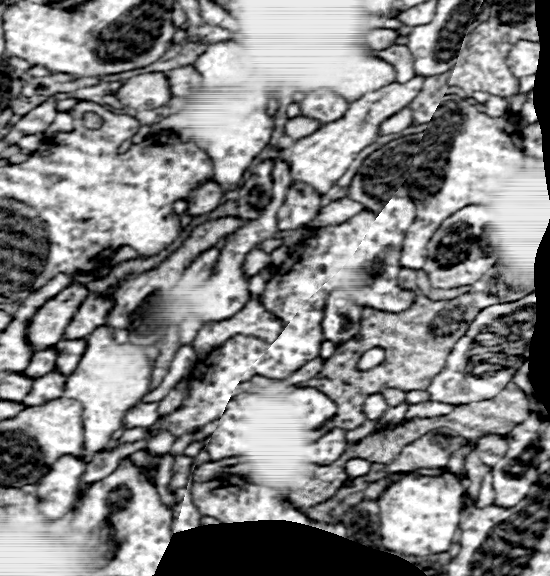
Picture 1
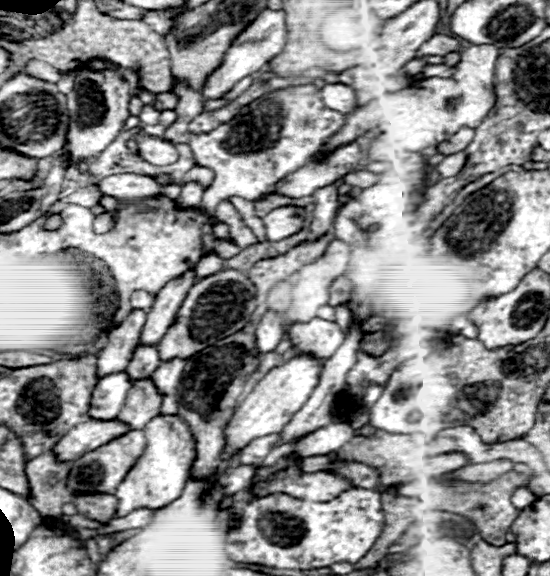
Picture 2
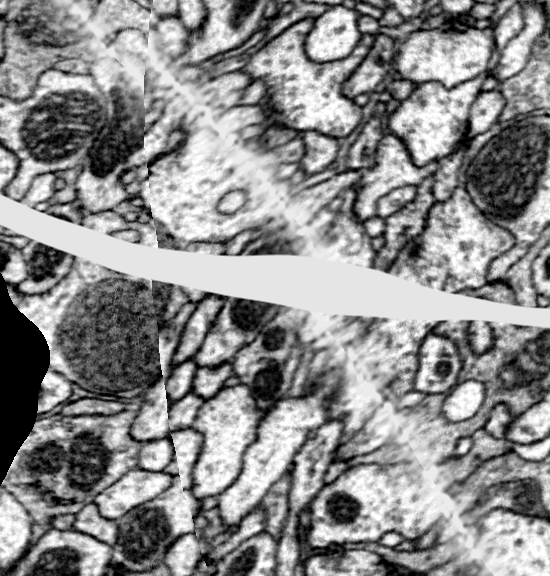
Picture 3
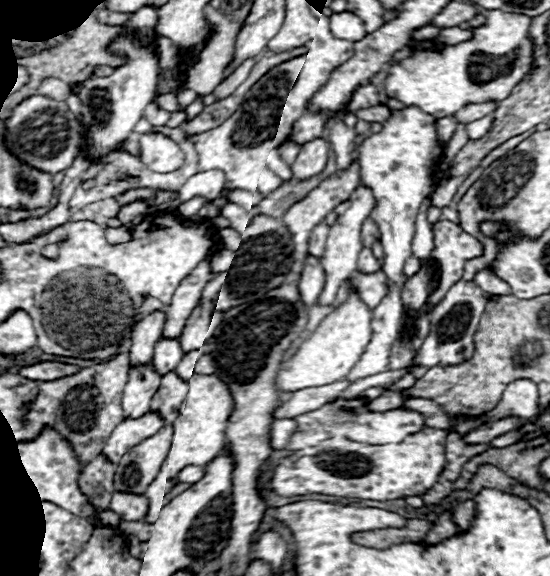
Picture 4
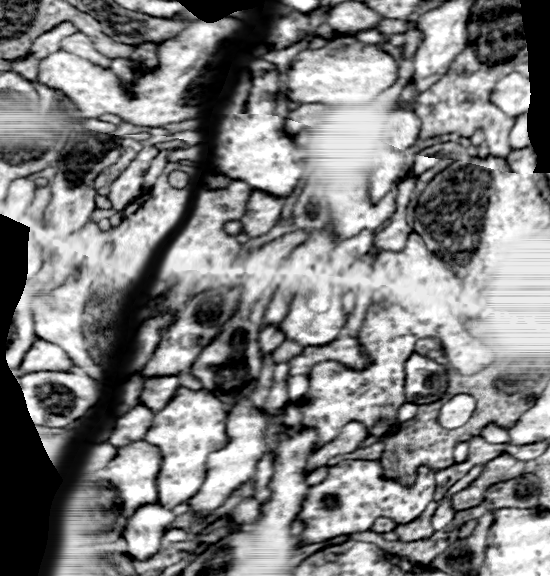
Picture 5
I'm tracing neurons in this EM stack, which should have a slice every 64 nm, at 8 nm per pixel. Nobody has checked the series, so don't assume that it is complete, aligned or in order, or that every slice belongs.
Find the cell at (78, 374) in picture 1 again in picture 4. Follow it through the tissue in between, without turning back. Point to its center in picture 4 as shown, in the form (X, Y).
(197, 439)

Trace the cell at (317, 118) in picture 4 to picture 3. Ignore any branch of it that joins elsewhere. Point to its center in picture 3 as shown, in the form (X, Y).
(367, 76)

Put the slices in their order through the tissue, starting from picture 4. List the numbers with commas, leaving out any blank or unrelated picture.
4, 2, 3, 5, 1

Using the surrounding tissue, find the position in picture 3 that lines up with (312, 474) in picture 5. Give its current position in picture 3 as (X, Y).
(326, 477)

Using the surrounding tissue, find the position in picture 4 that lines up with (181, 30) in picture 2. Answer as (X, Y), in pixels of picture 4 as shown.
(187, 26)

